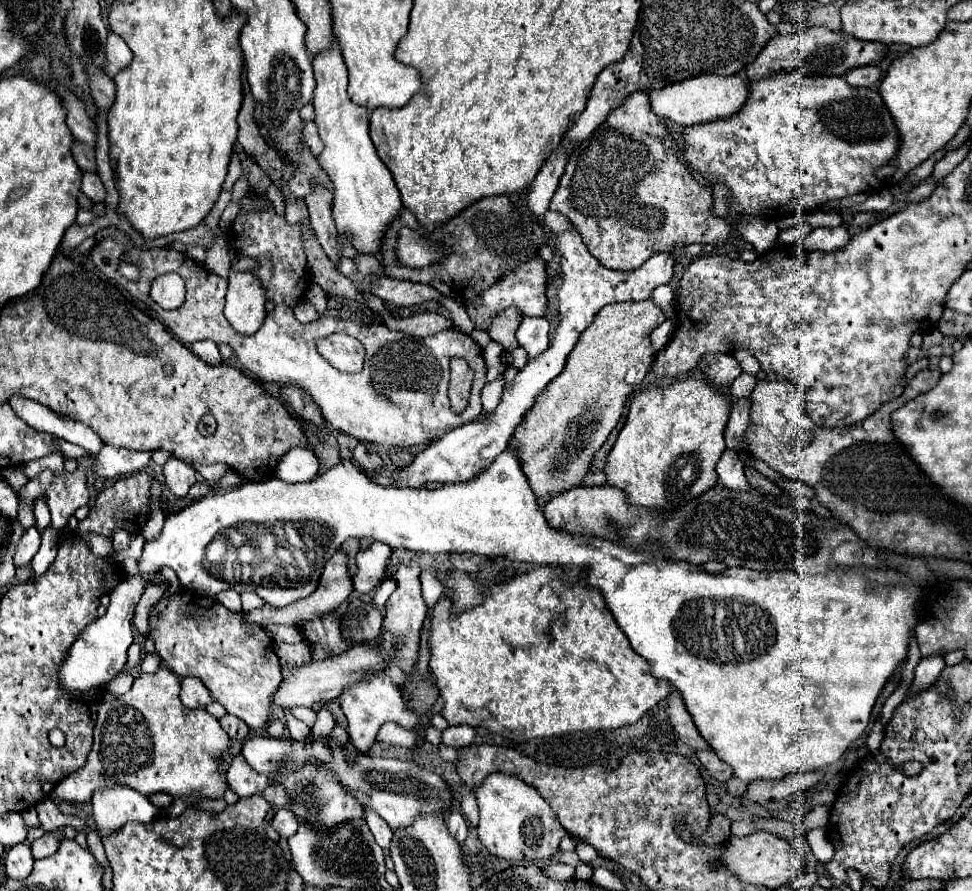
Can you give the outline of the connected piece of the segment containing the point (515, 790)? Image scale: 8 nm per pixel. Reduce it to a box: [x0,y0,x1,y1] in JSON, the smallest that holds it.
[475,773,565,863]

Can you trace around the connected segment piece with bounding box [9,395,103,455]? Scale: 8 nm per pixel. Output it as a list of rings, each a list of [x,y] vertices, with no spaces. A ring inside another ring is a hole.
[[[15,395],[9,399],[9,403],[17,403],[19,419],[23,419],[33,429],[39,429],[39,431],[55,435],[57,439],[65,439],[69,443],[81,445],[93,455],[99,453],[99,449],[103,447],[103,441],[99,439],[99,435],[95,431],[91,431],[91,427],[83,425],[81,421],[63,417],[63,415],[51,411],[49,407],[45,407],[37,401],[31,401],[27,397]]]

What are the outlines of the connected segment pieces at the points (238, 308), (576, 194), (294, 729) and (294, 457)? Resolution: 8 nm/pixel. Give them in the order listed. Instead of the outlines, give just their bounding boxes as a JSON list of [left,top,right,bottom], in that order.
[[223,273,265,335],[549,93,733,271],[285,711,311,741],[275,447,319,483]]

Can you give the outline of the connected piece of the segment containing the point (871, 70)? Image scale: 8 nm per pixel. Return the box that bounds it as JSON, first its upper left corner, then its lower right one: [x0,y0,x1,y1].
[845,65,881,87]

